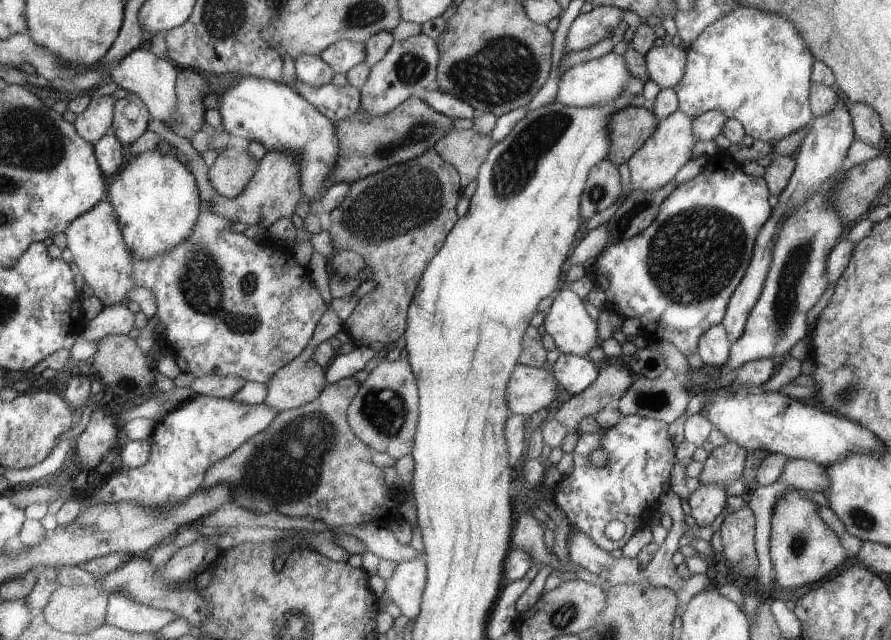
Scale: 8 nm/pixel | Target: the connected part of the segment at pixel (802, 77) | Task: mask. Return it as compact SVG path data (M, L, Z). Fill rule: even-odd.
M738 5L726 16L709 24L701 35L686 48L688 64L680 84L674 86L679 109L692 118L711 110L723 112L728 118L739 120L745 133L755 141L774 143L806 126L814 117L811 106L813 57L808 44L797 27L780 15Z

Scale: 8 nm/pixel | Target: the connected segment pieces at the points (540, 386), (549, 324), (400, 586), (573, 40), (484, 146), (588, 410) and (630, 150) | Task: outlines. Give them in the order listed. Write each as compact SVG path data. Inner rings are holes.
M518 365L510 378L509 386L506 386L506 398L508 399L509 410L513 415L531 416L546 408L556 398L558 382L554 378L550 367L534 368L528 365Z
M569 289L562 290L555 298L543 325L561 354L588 357L588 352L600 344L596 320Z
M423 557L396 563L394 574L387 581L385 593L402 612L401 616L414 620L421 613L421 601L428 584L428 568Z
M600 5L594 7L590 12L580 13L570 26L568 38L566 40L565 53L561 63L565 59L565 56L570 53L577 53L582 49L594 46L596 43L599 43L604 39L612 38L612 30L622 22L622 14L624 14L624 10L614 5Z
M453 128L441 138L434 149L447 163L453 164L461 173L462 186L473 183L487 152L495 145L489 133L483 136L473 129L459 131Z
M609 365L604 367L601 376L589 386L588 389L583 390L580 394L571 397L565 397L564 402L558 408L553 409L551 417L557 422L560 422L568 433L578 431L578 424L581 424L586 417L594 416L596 413L604 409L606 406L616 404L624 396L624 393L630 388L633 383L634 374L623 368L620 365Z
M626 105L614 111L609 118L610 146L606 159L617 166L627 163L653 136L658 124L660 120L648 106L642 108Z

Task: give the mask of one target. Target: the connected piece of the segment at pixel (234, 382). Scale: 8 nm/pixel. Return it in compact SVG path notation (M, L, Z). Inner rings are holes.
M205 375L196 377L190 388L199 395L233 399L245 387L245 380L238 376Z

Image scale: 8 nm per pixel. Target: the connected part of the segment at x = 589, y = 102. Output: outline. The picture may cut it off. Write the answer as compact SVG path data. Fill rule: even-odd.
M613 51L600 58L571 66L571 70L560 79L556 104L583 109L609 105L619 98L630 74L624 55L614 54Z

